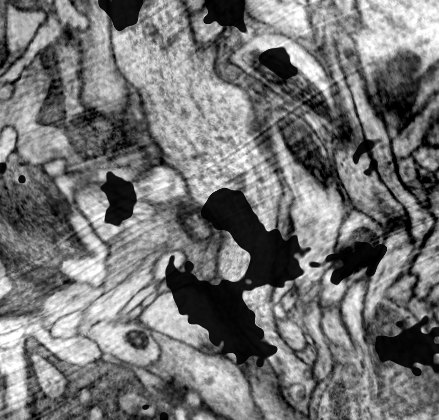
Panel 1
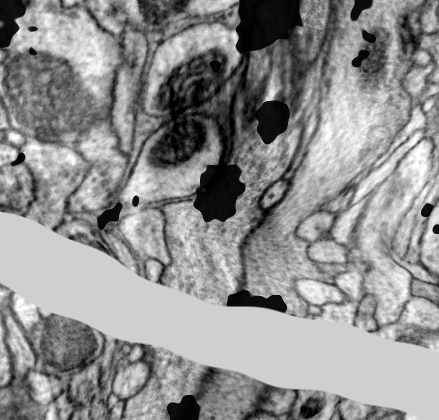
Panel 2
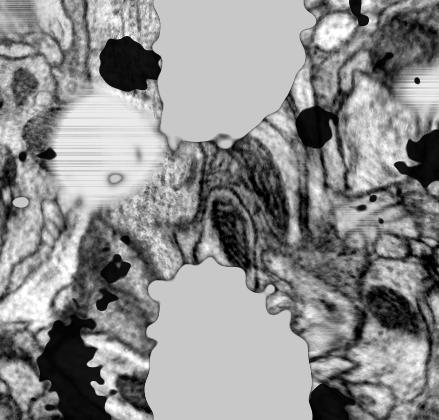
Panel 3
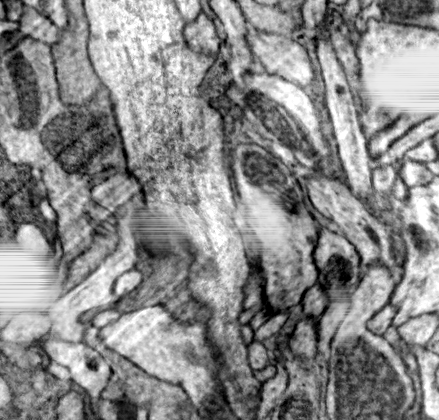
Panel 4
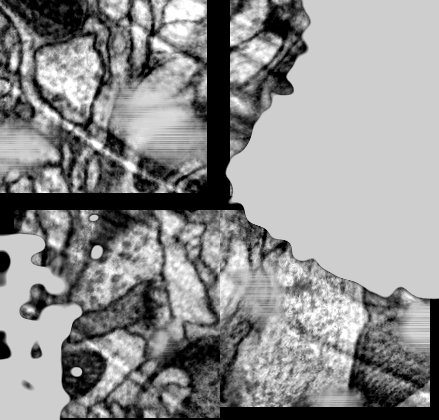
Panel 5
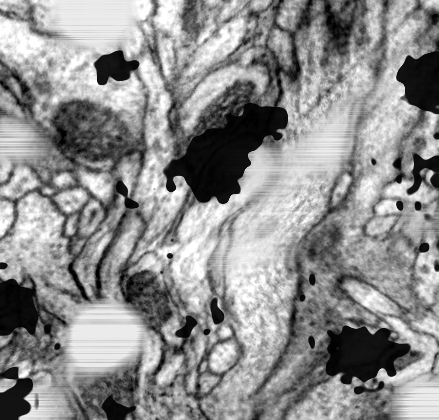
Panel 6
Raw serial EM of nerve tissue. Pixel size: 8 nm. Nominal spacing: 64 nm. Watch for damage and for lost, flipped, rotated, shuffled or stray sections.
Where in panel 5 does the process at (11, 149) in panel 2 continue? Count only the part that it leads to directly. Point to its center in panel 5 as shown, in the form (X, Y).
(51, 186)

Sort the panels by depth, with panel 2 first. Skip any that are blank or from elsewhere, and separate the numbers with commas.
2, 6, 1, 4, 3, 5

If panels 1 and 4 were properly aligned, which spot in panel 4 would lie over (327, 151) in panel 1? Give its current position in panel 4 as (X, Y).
(290, 172)

